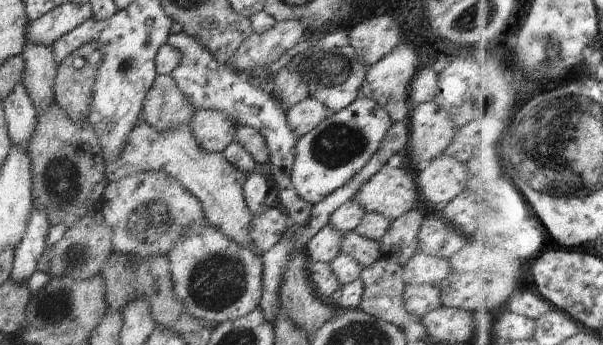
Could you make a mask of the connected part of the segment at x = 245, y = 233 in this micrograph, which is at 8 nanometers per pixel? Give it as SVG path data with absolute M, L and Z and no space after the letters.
M140 116L127 140L128 143L122 154L114 161L107 161L104 174L108 182L139 174L142 171L166 172L199 199L209 225L223 231L227 238L242 247L249 248L260 258L263 253L254 248L250 235L250 222L253 216L244 197L243 185L248 179L247 174L228 163L220 153L210 153L202 149L197 144L190 125L181 125L160 133Z

